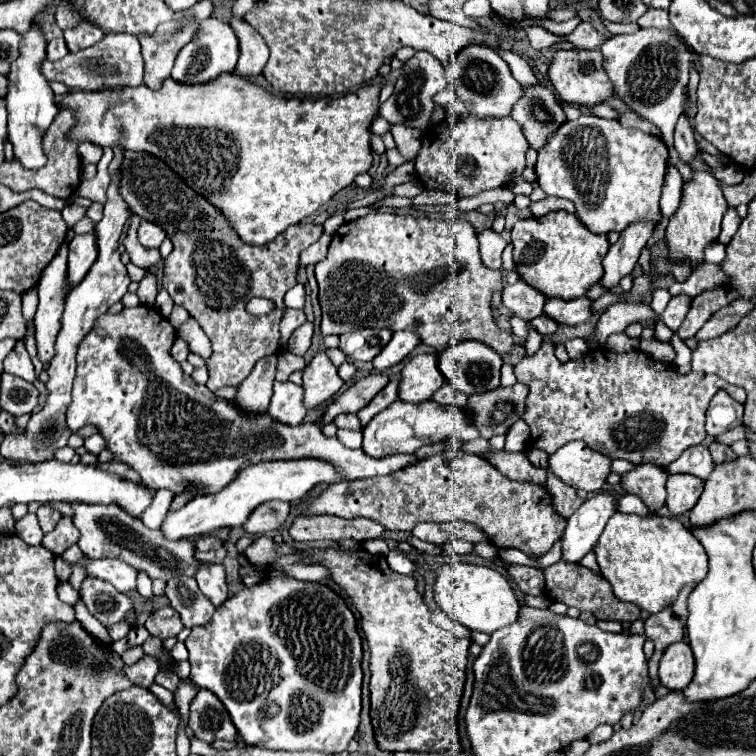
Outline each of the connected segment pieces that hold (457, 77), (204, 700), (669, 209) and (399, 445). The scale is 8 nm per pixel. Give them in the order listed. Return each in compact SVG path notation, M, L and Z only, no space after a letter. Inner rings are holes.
M464 48L464 52L456 56L452 66L444 68L444 74L448 76L452 90L460 94L464 90L464 104L468 106L468 112L478 118L510 116L514 104L524 96L524 90L510 74L508 64L492 48Z
M200 690L190 706L190 730L198 740L212 744L214 740L236 740L238 732L230 724L224 704L212 696L208 690Z
M670 166L664 188L662 188L662 200L660 200L660 208L666 218L676 214L676 210L680 206L680 198L682 198L682 186L684 186L684 180L682 180L680 172L674 166Z
M396 400L392 406L384 408L380 414L376 414L372 418L372 422L368 422L368 426L362 430L362 434L364 434L362 450L370 458L384 458L384 456L398 454L398 452L412 454L418 448L426 446L424 442L436 444L446 438L458 438L458 440L466 442L466 440L480 436L480 432L476 432L476 428L472 428L472 424L468 424L468 414L464 410L444 408L432 400L420 402L420 404Z

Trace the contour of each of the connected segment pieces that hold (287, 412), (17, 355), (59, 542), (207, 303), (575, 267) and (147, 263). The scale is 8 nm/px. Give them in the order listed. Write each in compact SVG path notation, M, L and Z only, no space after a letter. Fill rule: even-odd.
M274 382L274 396L268 414L288 426L300 424L306 416L306 408L302 404L302 388L292 382Z
M20 340L14 350L4 358L4 372L24 378L26 382L34 382L36 380L36 372L34 372L34 364L30 360L30 354L26 352L24 340Z
M62 518L60 524L56 526L56 530L44 534L44 538L42 538L42 546L54 554L62 554L76 542L78 542L78 532L76 532L76 526L72 524L72 520L68 520L68 518Z
M126 152L120 190L124 198L132 198L132 210L136 210L140 218L158 224L168 238L172 238L174 250L164 260L162 286L174 304L188 310L212 342L214 354L208 360L210 378L206 386L212 392L222 386L240 386L260 358L280 352L278 324L286 310L284 294L296 284L300 252L314 244L324 228L300 222L270 244L242 244L242 238L218 208L196 194L176 172L148 152ZM256 296L272 300L276 308L264 316L248 314L246 304Z
M550 212L540 218L518 220L512 228L514 264L520 278L538 292L556 298L580 298L602 276L602 260L608 252L606 236L592 234L574 214Z
M132 214L132 222L130 222L130 232L124 240L126 252L130 254L130 262L134 266L140 266L144 270L150 270L154 266L158 266L162 262L162 256L156 248L144 248L138 240L136 240L136 224L140 224L140 218L136 214Z

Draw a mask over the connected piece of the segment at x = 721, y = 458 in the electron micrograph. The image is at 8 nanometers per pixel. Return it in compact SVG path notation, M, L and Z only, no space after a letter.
M710 442L710 454L712 454L712 460L714 464L724 464L724 462L730 462L730 460L736 460L736 454L732 452L730 446L722 446L722 444L716 444L716 442Z

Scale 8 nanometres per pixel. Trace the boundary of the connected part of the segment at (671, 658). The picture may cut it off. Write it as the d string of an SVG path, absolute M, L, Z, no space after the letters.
M686 642L670 644L660 660L660 684L670 690L684 690L692 680L692 650Z

